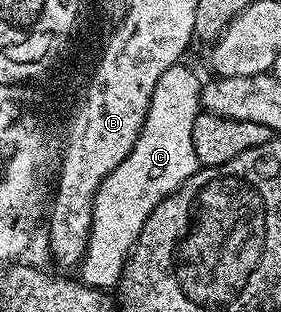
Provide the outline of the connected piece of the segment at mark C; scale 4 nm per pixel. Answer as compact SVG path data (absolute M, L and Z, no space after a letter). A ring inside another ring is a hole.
M177 64L169 68L157 80L157 88L153 88L153 96L149 104L149 112L145 116L145 124L137 144L133 144L133 152L99 186L99 191L95 194L93 204L93 216L91 217L91 235L87 241L87 251L83 254L83 260L78 267L78 277L86 285L96 288L115 288L119 285L120 278L123 277L123 265L127 262L127 255L135 247L135 242L139 239L141 228L145 220L157 208L157 204L170 196L173 191L185 184L189 176L193 176L201 168L197 160L197 152L193 152L193 120L201 113L201 103L199 101L199 91L201 81L184 64Z

